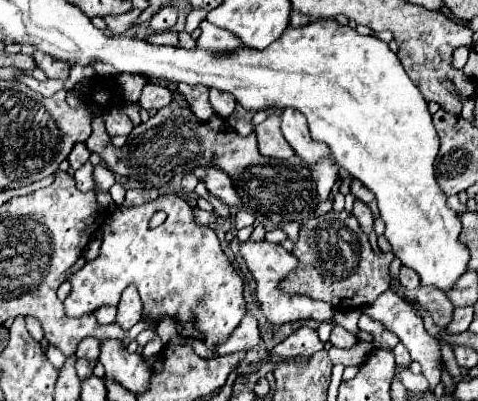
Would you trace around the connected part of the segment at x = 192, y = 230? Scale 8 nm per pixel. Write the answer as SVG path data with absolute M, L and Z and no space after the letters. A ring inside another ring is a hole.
M160 195L156 201L136 205L136 207L118 207L110 213L108 223L104 225L104 239L100 247L100 255L94 261L86 261L82 269L68 277L72 291L64 301L64 309L68 317L84 317L94 313L104 305L116 305L120 301L120 293L124 287L134 283L140 291L142 299L142 319L150 325L158 325L164 317L170 317L174 323L194 323L196 329L204 335L204 345L214 353L226 337L240 325L246 315L246 303L242 295L242 277L232 267L230 259L224 255L216 233L210 227L200 227L192 219L190 205L174 195ZM156 211L166 213L166 221L154 229L150 229L150 219Z

